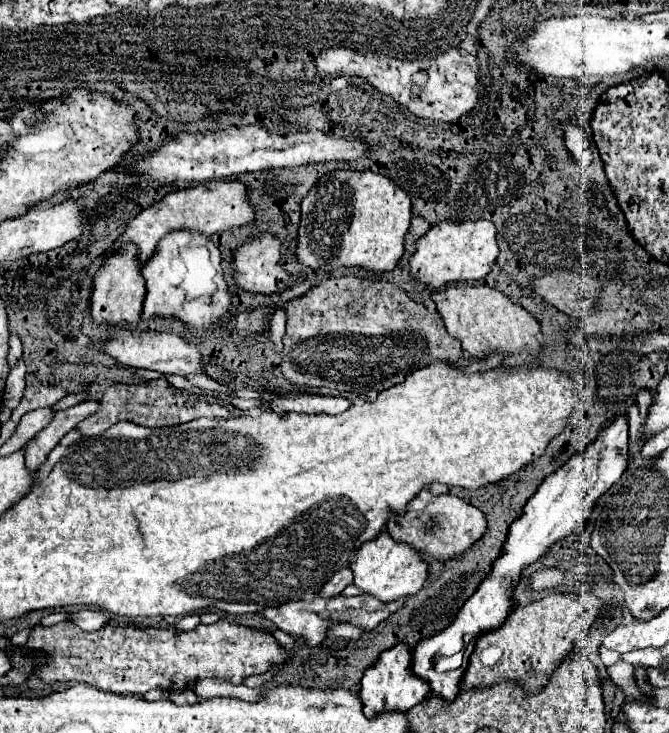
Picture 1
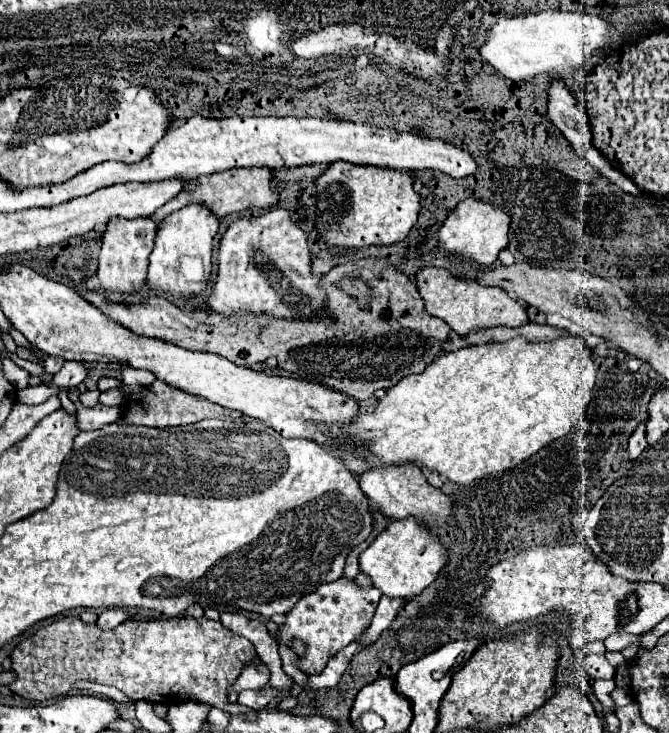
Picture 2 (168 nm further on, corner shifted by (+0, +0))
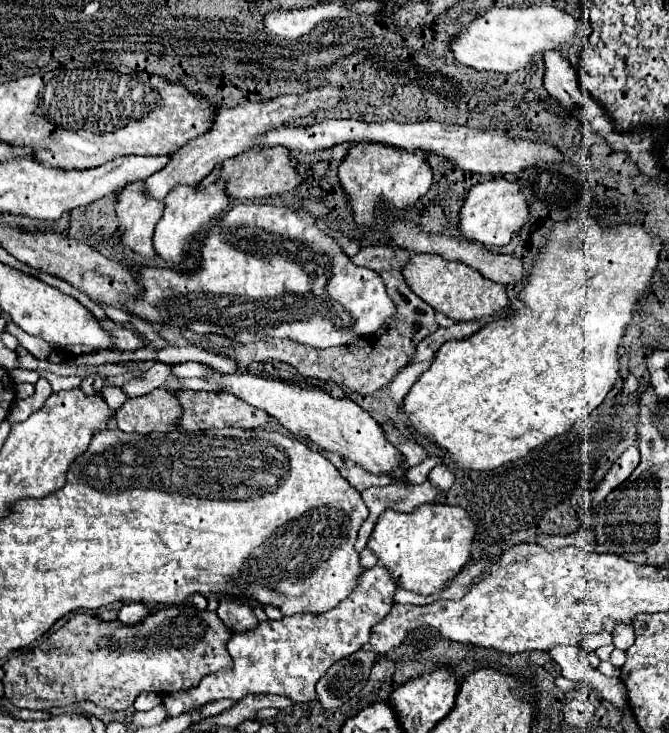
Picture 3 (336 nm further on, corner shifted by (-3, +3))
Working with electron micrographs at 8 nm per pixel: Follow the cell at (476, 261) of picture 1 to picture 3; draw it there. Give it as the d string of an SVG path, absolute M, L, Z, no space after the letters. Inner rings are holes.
M488 179L476 183L460 209L460 231L466 239L482 243L484 247L508 245L512 235L528 221L528 201L520 193L520 185L506 179Z

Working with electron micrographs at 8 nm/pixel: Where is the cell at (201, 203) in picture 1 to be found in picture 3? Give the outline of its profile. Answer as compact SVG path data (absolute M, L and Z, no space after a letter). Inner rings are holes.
M268 147L268 151L246 151L232 159L226 159L220 169L220 181L226 181L226 191L234 199L262 199L278 193L292 191L302 183L302 175L292 165L292 157L286 147Z

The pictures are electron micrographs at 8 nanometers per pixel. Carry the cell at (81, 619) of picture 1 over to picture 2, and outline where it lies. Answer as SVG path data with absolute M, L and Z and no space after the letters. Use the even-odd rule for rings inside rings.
M103 610L103 612L99 612L95 624L99 626L99 630L113 630L115 626L119 626L125 620L127 620L125 610Z

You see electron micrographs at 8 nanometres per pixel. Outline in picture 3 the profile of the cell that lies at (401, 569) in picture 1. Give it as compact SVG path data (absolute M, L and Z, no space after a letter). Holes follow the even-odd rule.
M422 503L412 513L384 511L368 539L368 547L378 555L378 561L394 575L402 589L432 595L446 589L470 561L474 531L476 527L462 507Z

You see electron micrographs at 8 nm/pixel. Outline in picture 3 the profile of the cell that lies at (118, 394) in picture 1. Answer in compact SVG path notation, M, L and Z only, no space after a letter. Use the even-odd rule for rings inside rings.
M178 391L176 397L184 407L184 417L180 419L180 429L196 431L196 429L222 429L222 427L238 427L238 429L258 429L270 421L266 411L258 411L236 395L228 393L208 393L208 391Z

